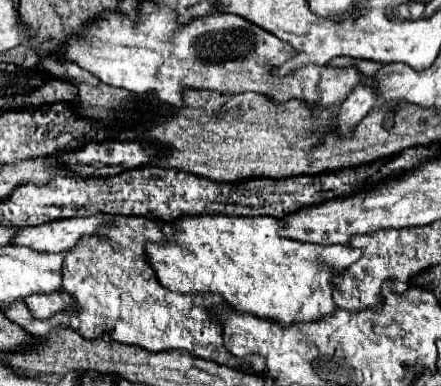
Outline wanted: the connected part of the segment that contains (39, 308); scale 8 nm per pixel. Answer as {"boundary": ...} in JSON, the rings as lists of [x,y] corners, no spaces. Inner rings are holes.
{"boundary":[[[58,291],[58,293],[48,293],[48,295],[34,295],[34,297],[26,297],[26,305],[30,311],[34,311],[34,315],[38,319],[50,319],[60,311],[66,311],[68,307],[74,307],[74,299],[70,297],[70,293],[66,291]]]}

